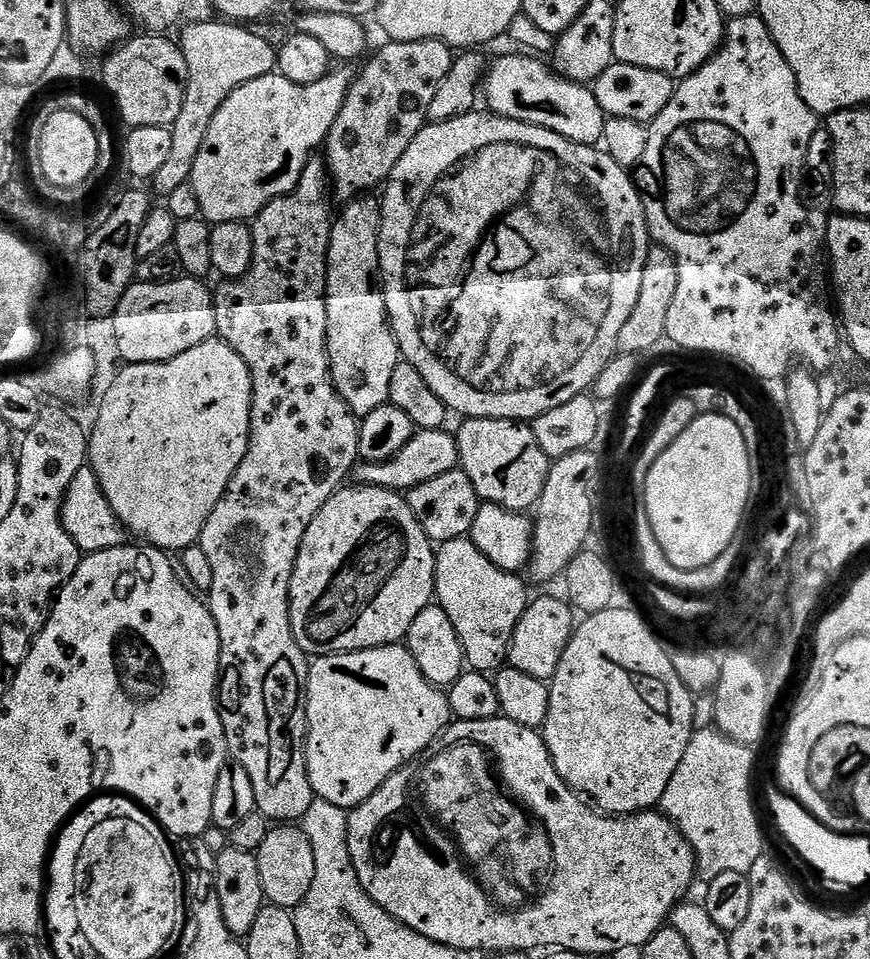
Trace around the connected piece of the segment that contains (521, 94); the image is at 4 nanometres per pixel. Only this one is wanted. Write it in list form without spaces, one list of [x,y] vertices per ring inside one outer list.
[[[516,55],[520,56],[500,56],[493,64],[491,61],[482,81],[487,107],[498,116],[554,130],[554,134],[562,134],[567,140],[599,145],[604,138],[606,117],[595,91],[587,83],[568,80],[535,55]]]

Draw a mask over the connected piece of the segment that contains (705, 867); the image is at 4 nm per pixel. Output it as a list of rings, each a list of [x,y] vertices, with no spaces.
[[[715,727],[701,732],[693,731],[686,746],[686,754],[682,754],[682,762],[678,762],[678,770],[674,770],[674,778],[670,778],[670,786],[666,786],[666,794],[662,794],[660,799],[659,807],[663,815],[675,824],[686,842],[690,842],[696,855],[696,871],[701,877],[704,876],[705,881],[718,878],[718,874],[747,874],[754,862],[765,855],[760,820],[756,817],[755,806],[752,805],[752,752],[751,747],[732,741]]]

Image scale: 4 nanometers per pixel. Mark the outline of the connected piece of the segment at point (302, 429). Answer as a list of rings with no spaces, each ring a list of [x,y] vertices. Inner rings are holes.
[[[313,158],[309,160],[306,170],[302,170],[302,178],[293,192],[286,196],[279,196],[268,203],[256,219],[251,221],[250,227],[254,238],[254,258],[252,269],[245,276],[237,280],[224,280],[221,288],[214,292],[216,302],[216,336],[225,340],[231,348],[242,354],[242,362],[250,370],[252,379],[252,413],[250,414],[250,446],[246,450],[246,458],[242,458],[242,466],[234,470],[234,478],[230,478],[230,486],[226,486],[226,494],[214,506],[214,514],[206,522],[202,530],[198,547],[206,550],[206,559],[210,561],[214,582],[206,594],[206,603],[214,622],[218,626],[218,638],[220,639],[220,682],[218,685],[218,703],[220,705],[220,717],[224,727],[224,737],[228,743],[228,755],[237,760],[250,774],[250,782],[254,786],[254,798],[256,810],[270,822],[300,822],[303,821],[306,810],[310,810],[314,793],[308,777],[308,763],[304,746],[306,743],[306,725],[308,713],[306,711],[306,689],[308,687],[309,657],[298,646],[298,642],[292,633],[290,626],[290,614],[288,613],[288,595],[290,594],[290,578],[294,574],[294,562],[298,558],[298,550],[302,546],[302,538],[314,522],[318,510],[326,506],[326,502],[334,493],[340,491],[344,480],[353,475],[354,469],[360,460],[360,420],[346,406],[346,402],[338,394],[338,390],[332,384],[332,375],[328,369],[328,351],[326,350],[326,278],[328,277],[328,247],[330,246],[330,234],[332,233],[332,221],[334,212],[328,209],[328,196],[330,200],[330,177],[327,163],[323,159]]]

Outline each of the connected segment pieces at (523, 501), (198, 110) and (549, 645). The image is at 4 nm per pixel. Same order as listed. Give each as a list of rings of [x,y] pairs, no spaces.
[[[468,418],[455,433],[460,451],[460,468],[469,476],[481,501],[497,504],[511,512],[527,513],[535,509],[546,486],[550,461],[538,446],[531,427],[515,420]]]
[[[200,20],[197,24],[183,25],[184,33],[178,36],[182,54],[186,58],[186,98],[182,102],[182,114],[172,125],[172,141],[170,155],[158,170],[154,185],[161,194],[178,190],[192,178],[192,167],[198,158],[198,150],[202,150],[202,138],[206,138],[206,130],[210,130],[210,122],[214,114],[238,90],[238,86],[246,86],[246,82],[254,82],[254,78],[273,75],[277,71],[277,49],[264,36],[251,32],[251,27],[241,26],[236,22],[216,20]]]
[[[540,596],[536,600],[535,597],[522,618],[518,618],[518,626],[514,626],[514,634],[508,647],[507,667],[522,670],[522,674],[530,674],[530,678],[551,681],[552,675],[558,670],[558,662],[562,662],[562,654],[566,654],[566,646],[577,623],[577,613],[567,599]]]

